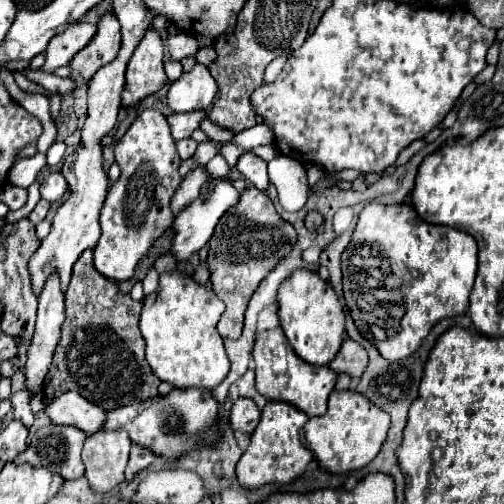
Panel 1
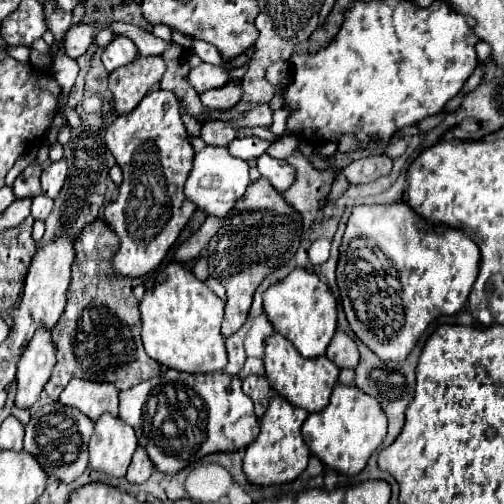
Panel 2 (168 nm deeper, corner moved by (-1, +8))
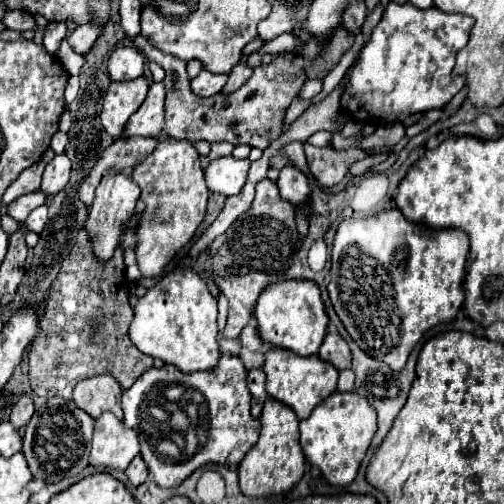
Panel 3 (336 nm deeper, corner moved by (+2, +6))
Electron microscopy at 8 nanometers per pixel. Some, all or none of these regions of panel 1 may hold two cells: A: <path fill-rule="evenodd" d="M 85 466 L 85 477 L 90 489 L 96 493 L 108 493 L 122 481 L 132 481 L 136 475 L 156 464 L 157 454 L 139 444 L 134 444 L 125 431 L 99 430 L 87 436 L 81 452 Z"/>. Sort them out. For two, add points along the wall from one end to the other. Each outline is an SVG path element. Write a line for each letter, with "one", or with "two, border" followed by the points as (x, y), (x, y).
A: two, border (133, 443), (130, 446), (124, 469), (125, 480)

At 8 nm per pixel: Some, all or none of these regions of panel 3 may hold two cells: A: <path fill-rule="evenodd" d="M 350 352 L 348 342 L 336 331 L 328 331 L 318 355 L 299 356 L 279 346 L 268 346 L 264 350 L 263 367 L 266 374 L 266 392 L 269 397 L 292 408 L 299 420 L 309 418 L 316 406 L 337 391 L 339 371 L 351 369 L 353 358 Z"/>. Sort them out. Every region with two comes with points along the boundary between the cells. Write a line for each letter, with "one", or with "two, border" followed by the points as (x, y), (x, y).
A: two, border (316, 355), (321, 359), (329, 361), (338, 371)

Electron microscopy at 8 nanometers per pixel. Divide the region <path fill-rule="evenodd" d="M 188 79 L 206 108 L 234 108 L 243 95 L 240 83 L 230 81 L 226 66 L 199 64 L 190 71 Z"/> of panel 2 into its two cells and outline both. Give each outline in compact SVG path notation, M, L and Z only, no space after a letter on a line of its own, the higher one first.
M202 63L193 68L188 79L199 95L207 90L226 86L230 82L226 66L214 66L209 63Z
M230 81L226 86L207 90L200 95L203 106L210 109L234 108L243 95L238 81Z

